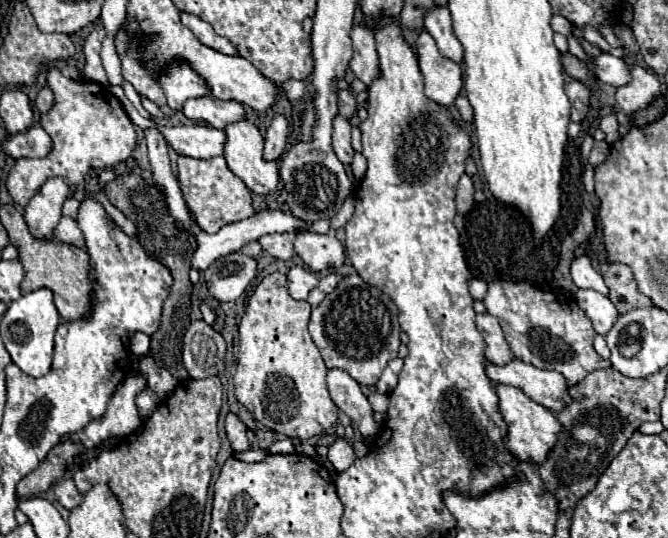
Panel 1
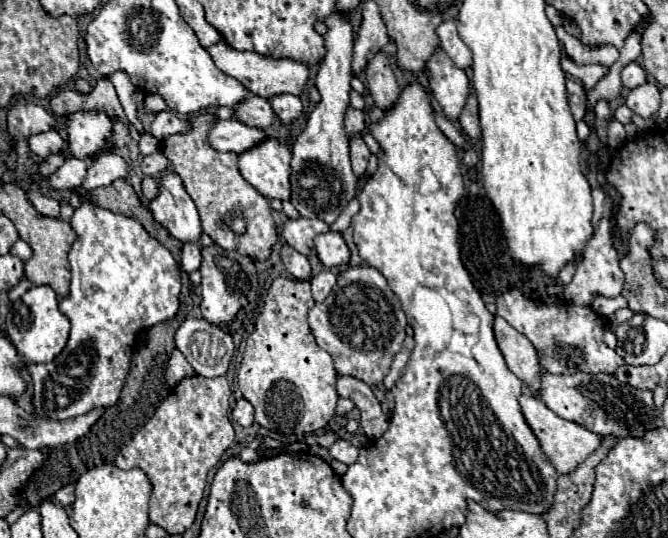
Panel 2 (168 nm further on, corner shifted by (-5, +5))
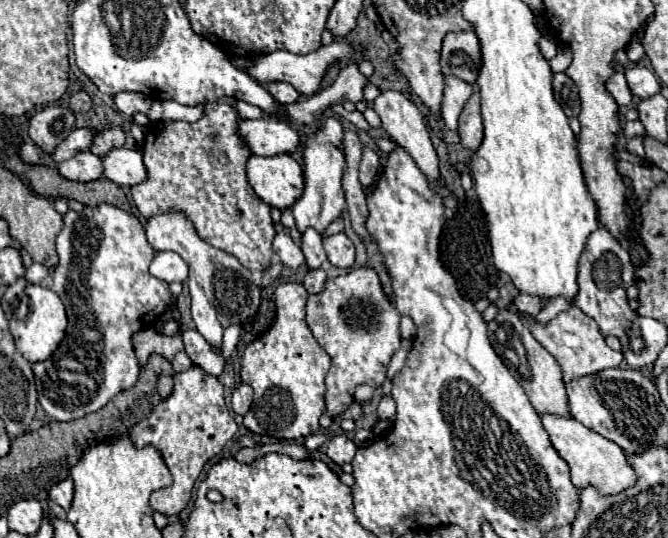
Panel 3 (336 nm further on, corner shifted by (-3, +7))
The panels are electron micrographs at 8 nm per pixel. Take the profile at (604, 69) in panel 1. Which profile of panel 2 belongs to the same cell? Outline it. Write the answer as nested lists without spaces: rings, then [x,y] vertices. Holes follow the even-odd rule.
[[[633,61],[633,63],[629,63],[629,65],[623,67],[623,71],[621,71],[621,81],[623,81],[623,87],[633,89],[633,87],[645,83],[645,81],[647,81],[647,75],[645,75],[645,71]]]

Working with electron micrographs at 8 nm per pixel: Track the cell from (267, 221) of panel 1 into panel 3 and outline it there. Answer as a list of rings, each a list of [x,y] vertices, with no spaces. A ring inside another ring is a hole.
[[[159,251],[151,261],[149,273],[161,281],[179,281],[187,279],[187,263],[175,251]]]

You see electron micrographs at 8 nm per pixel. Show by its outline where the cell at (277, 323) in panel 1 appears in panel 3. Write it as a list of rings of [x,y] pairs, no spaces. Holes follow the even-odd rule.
[[[281,283],[275,289],[275,323],[263,337],[247,345],[243,353],[241,381],[255,391],[243,425],[255,435],[267,435],[279,441],[301,441],[321,429],[319,417],[325,409],[325,375],[331,359],[307,327],[307,297],[309,293],[301,283]]]

